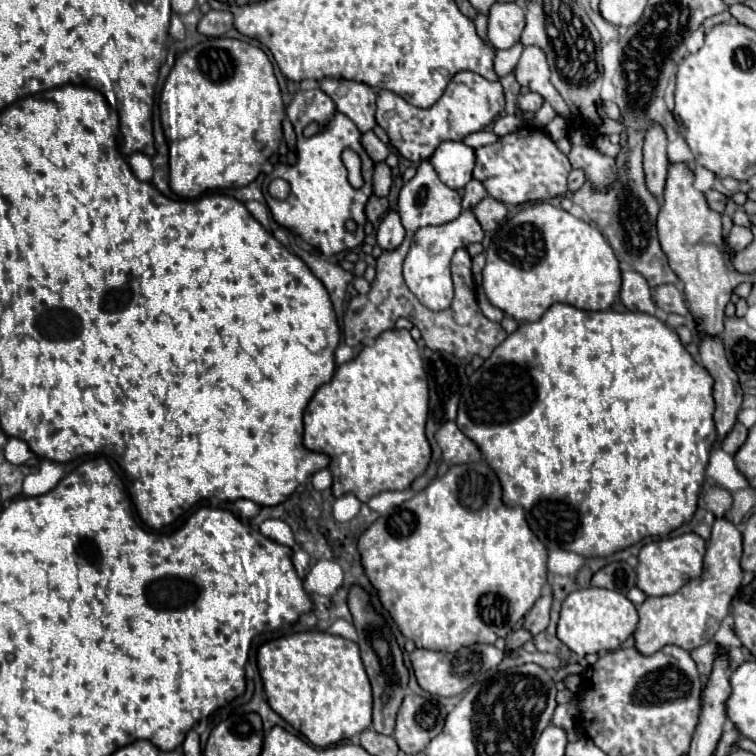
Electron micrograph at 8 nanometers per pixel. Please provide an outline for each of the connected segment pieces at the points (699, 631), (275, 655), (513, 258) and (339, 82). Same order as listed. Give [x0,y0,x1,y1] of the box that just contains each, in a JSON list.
[[634,518,742,654],[258,630,372,748],[482,202,620,322],[320,78,376,132]]

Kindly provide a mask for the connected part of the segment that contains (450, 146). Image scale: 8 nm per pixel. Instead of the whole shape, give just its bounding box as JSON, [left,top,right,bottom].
[430,142,474,190]

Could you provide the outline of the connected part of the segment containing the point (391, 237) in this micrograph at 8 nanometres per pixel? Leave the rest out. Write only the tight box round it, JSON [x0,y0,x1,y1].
[378,210,404,250]

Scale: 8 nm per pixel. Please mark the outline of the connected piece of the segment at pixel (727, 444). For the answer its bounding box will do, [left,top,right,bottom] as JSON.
[722,422,748,454]

